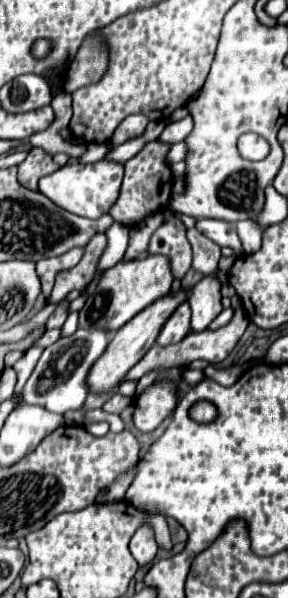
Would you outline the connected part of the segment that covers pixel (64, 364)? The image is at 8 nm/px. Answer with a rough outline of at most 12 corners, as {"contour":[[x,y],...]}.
{"contour":[[77,329],[49,345],[21,403],[51,413],[85,411],[83,425],[119,415],[85,409],[85,377],[109,343],[107,331]]}

